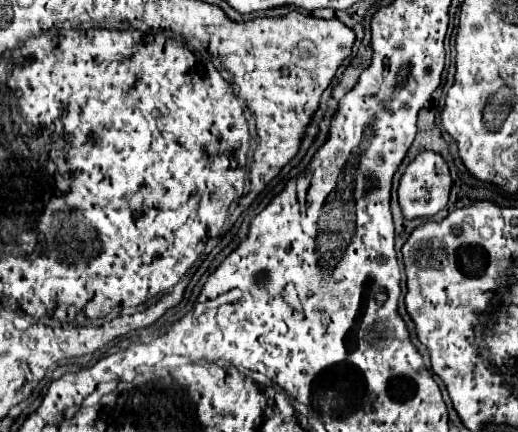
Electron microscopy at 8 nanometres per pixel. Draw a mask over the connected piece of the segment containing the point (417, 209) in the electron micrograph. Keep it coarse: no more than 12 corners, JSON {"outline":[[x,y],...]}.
{"outline":[[421,151],[399,183],[405,219],[433,217],[449,201],[451,173]]}

